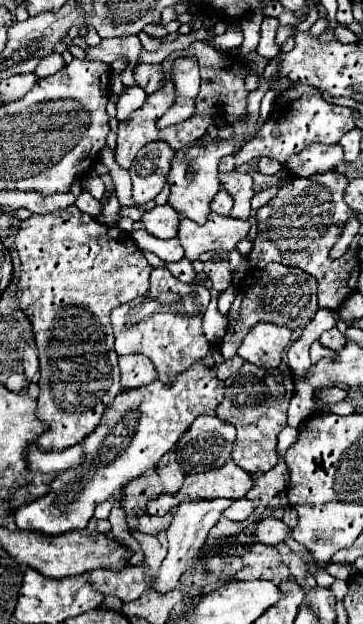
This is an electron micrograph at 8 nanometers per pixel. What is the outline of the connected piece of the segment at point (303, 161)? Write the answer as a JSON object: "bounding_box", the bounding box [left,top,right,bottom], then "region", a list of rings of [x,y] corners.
{"bounding_box":[285,143,343,177],"region":[[[313,143],[305,147],[301,153],[293,155],[285,167],[291,171],[295,177],[309,177],[311,173],[325,173],[343,163],[343,151],[339,145],[321,145]]]}

